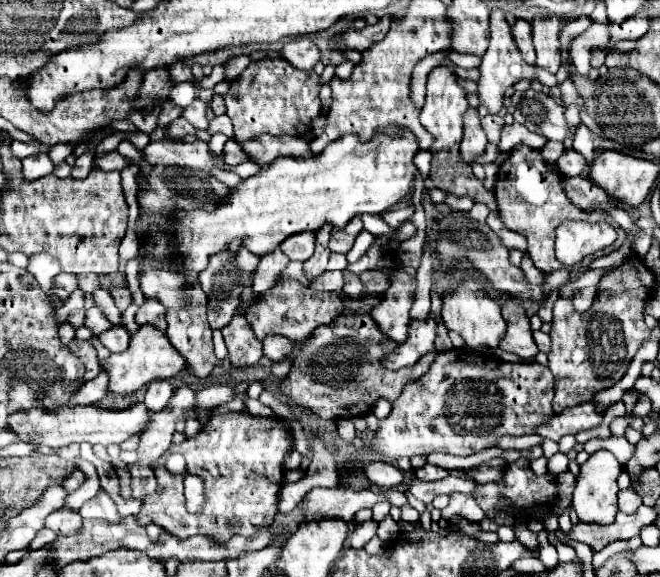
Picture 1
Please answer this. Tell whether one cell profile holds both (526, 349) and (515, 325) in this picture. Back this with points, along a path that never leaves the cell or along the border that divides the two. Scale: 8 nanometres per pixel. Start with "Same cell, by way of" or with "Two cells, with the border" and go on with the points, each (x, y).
Same cell, by way of (520, 351)

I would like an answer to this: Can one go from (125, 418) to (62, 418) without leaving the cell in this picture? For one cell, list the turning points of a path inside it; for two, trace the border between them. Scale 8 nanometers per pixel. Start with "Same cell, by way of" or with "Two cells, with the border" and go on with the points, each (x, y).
Same cell, by way of (64, 425)

